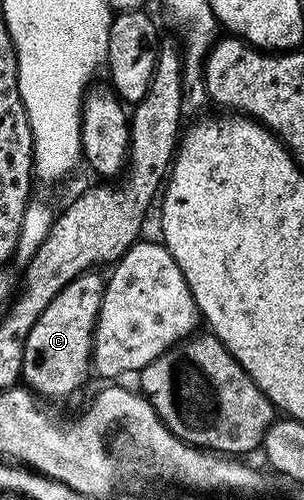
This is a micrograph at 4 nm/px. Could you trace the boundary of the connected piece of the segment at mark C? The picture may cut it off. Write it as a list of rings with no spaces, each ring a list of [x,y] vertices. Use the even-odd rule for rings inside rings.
[[[90,269],[72,279],[67,285],[63,285],[63,289],[49,302],[47,309],[39,313],[35,325],[31,325],[31,333],[27,333],[23,345],[21,379],[24,386],[46,400],[61,399],[64,395],[71,394],[84,381],[85,374],[90,374],[93,361],[93,334],[97,328],[97,318],[106,284],[106,280],[100,279],[97,273],[96,270]]]

